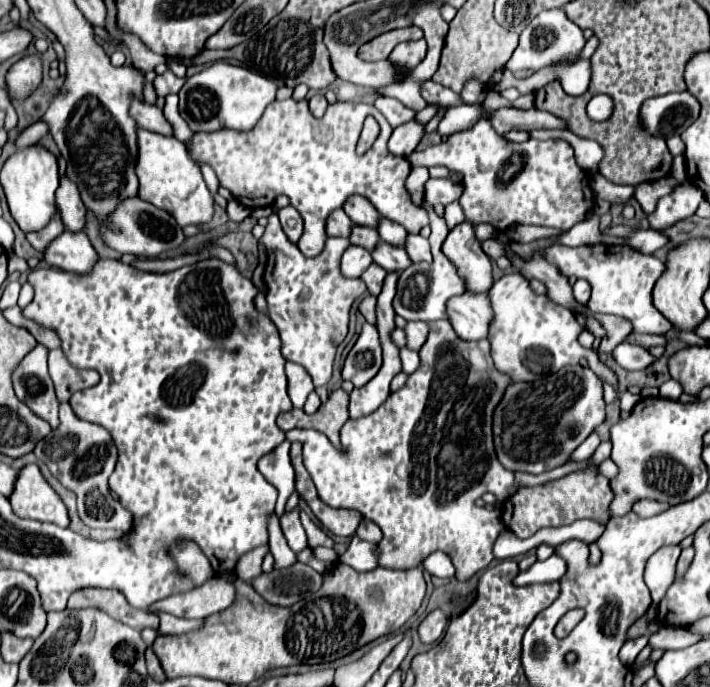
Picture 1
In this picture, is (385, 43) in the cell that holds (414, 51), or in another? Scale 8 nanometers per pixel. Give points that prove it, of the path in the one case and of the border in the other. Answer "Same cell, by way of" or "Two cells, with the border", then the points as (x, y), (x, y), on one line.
Two cells, with the border (387, 59), (393, 48), (397, 47), (397, 44), (424, 39)

